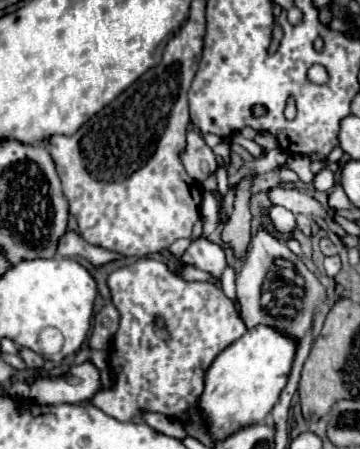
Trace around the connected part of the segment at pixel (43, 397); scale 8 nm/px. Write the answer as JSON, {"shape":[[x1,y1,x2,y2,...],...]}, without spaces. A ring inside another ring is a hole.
{"shape":[[20,349,20,357,28,369,38,371,34,383,30,385,30,399,40,405,58,403,80,403,90,401,100,389,100,371,92,361,70,367,70,379,48,379,44,371,44,359,30,349]]}

